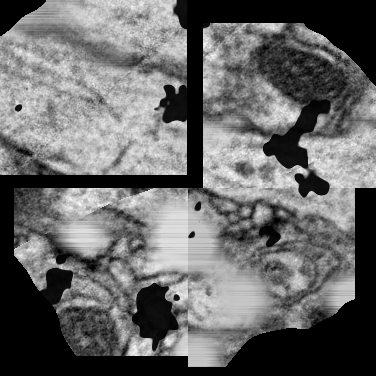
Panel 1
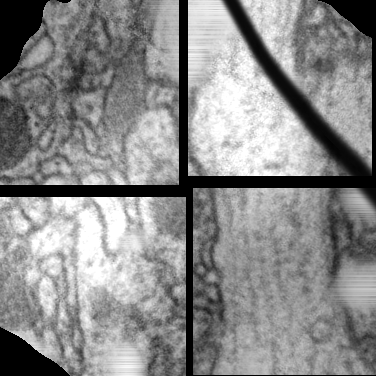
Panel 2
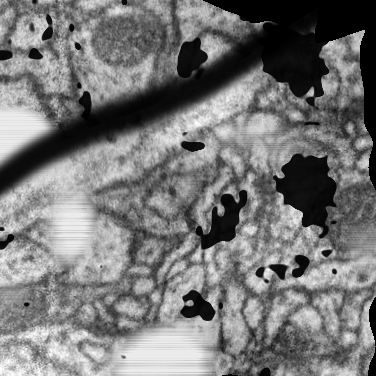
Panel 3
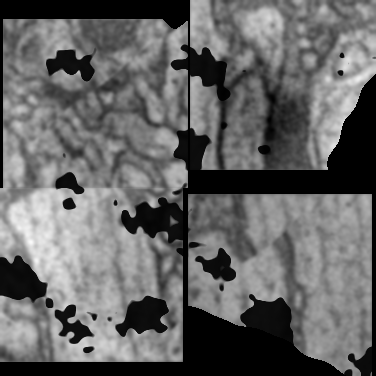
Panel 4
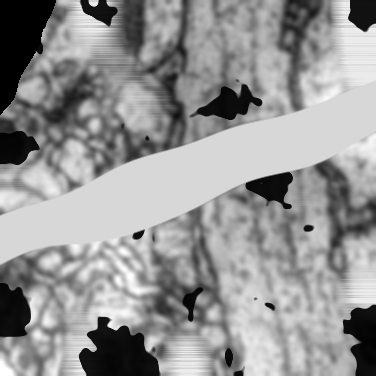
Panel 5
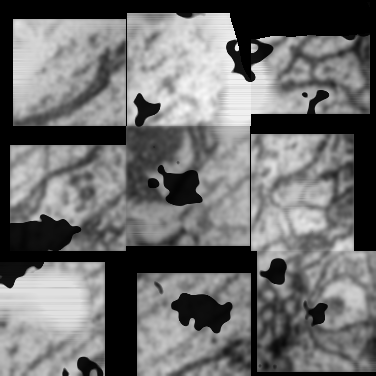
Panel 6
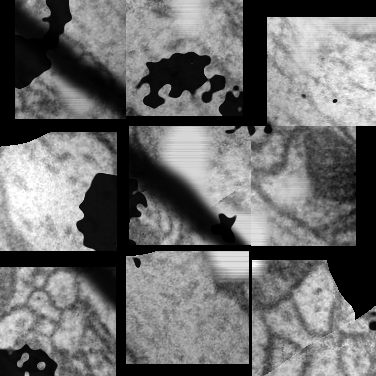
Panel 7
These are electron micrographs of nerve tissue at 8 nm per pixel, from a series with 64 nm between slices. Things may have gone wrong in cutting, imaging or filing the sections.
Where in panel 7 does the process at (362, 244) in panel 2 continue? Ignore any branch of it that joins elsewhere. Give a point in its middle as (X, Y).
(266, 155)

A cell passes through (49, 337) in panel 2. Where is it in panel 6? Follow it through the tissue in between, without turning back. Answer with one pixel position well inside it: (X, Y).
(345, 182)

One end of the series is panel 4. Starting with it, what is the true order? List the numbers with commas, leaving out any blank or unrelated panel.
4, 3, 5, 6, 1, 7, 2

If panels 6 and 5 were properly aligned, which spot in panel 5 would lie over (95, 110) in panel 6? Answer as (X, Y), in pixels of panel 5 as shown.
(279, 97)

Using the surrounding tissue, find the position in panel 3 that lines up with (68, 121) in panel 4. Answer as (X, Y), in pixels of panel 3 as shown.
(215, 199)

